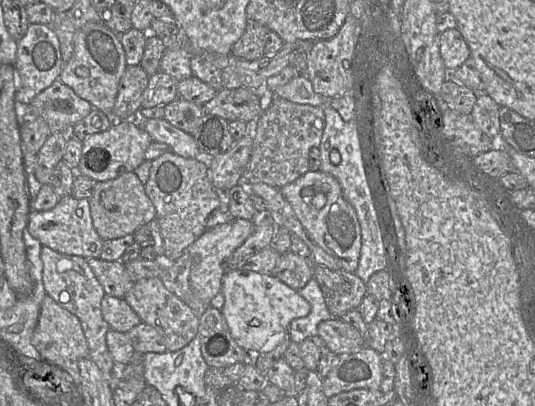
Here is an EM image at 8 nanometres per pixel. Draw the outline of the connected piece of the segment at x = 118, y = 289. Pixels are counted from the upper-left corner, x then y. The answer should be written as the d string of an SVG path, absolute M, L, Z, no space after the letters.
M97 258L86 261L107 295L124 298L136 282L129 276L121 260L111 262Z

